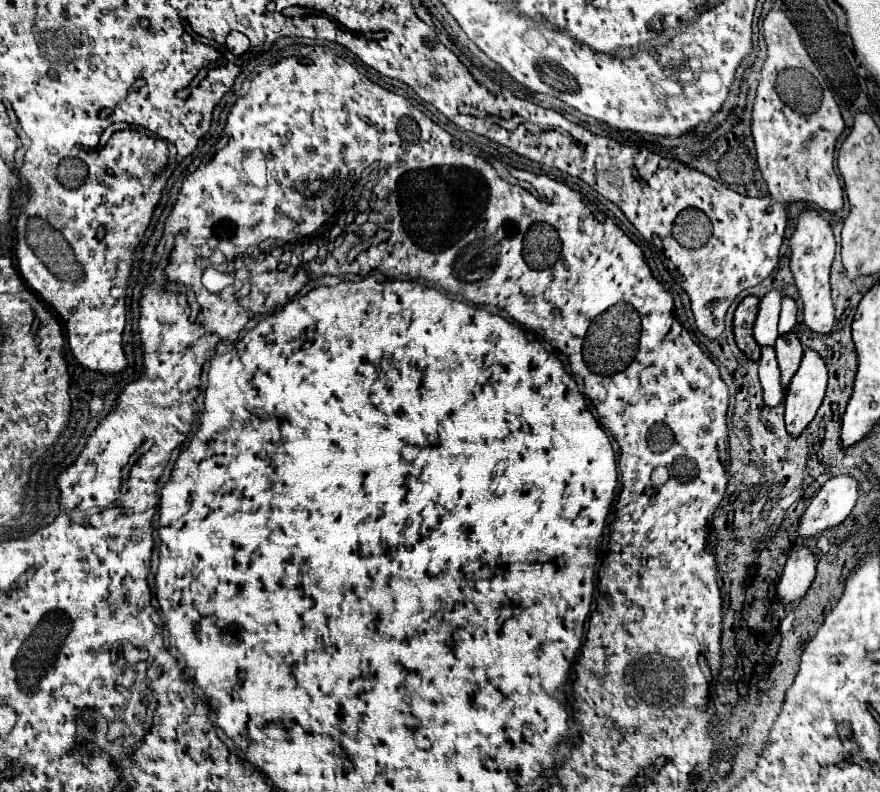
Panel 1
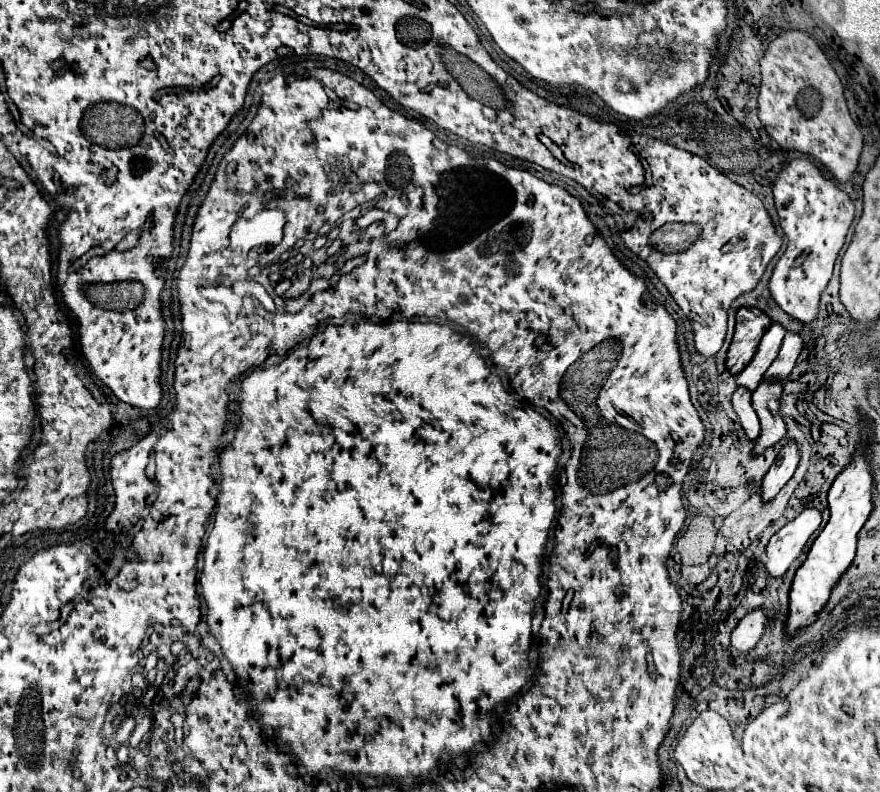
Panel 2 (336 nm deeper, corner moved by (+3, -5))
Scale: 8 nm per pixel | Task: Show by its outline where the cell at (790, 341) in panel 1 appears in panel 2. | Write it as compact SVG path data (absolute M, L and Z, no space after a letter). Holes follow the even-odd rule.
M760 382L760 386L752 394L752 406L760 418L762 432L756 440L756 454L766 450L768 446L778 444L786 438L786 422L780 416L780 402L784 392L784 382Z

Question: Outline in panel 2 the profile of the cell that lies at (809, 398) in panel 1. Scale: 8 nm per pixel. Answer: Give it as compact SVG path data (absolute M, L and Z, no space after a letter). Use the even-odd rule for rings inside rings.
M786 440L780 454L776 456L776 462L772 464L772 470L768 470L768 474L764 476L764 482L762 482L762 498L766 502L772 500L782 490L782 486L794 476L798 462L800 462L798 442Z

